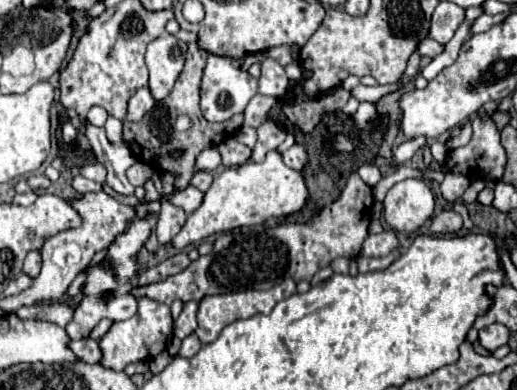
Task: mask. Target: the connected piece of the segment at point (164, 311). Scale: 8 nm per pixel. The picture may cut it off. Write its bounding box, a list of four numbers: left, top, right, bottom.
[100,297,172,371]

